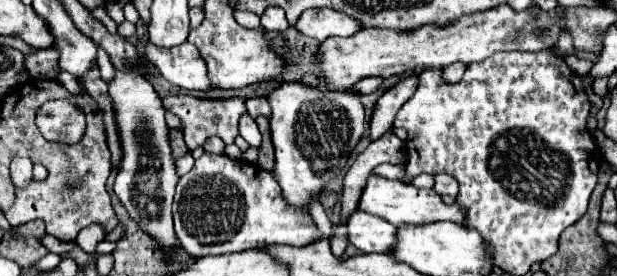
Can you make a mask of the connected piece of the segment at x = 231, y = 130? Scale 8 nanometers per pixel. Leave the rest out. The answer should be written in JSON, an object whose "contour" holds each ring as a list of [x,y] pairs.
{"contour":[[[170,95],[164,99],[164,109],[174,113],[182,121],[182,131],[184,139],[190,151],[196,147],[202,147],[208,137],[218,135],[224,143],[234,143],[238,137],[238,121],[246,113],[244,99],[224,99],[224,101],[214,101],[214,99],[196,99],[190,95]]]}

